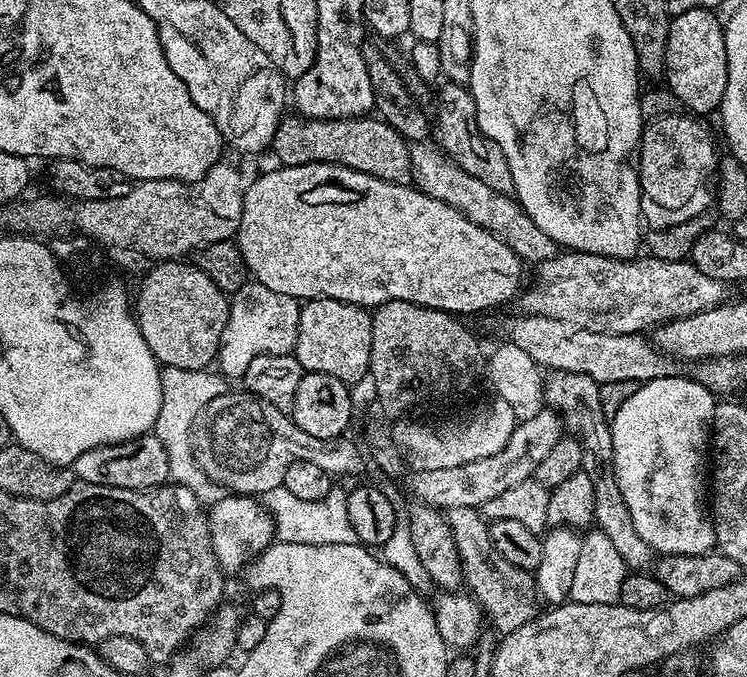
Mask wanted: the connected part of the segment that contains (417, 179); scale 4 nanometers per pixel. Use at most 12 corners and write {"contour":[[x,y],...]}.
{"contour":[[416,142],[411,183],[539,266],[558,246],[512,196]]}

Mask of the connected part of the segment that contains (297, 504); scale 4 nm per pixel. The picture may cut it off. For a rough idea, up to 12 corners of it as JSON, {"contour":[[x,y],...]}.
{"contour":[[265,492],[281,544],[357,543],[348,492],[306,502]]}

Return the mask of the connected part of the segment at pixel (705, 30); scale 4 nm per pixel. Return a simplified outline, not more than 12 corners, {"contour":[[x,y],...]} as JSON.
{"contour":[[713,9],[668,21],[663,79],[700,118],[726,94],[724,26]]}

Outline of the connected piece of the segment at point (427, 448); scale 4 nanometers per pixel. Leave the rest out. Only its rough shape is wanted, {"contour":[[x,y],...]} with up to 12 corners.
{"contour":[[495,397],[437,428],[394,432],[415,471],[446,470],[506,446],[517,418]]}

